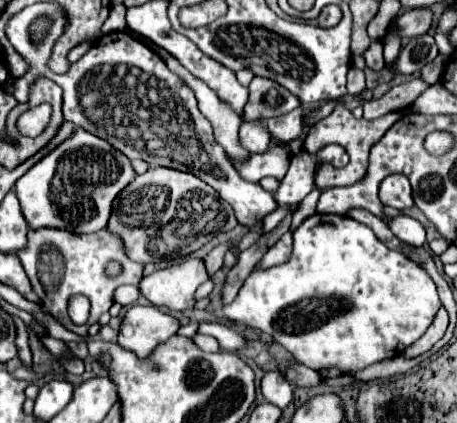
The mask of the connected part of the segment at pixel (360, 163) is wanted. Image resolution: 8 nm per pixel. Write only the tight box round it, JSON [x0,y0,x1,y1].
[303,104,401,190]

